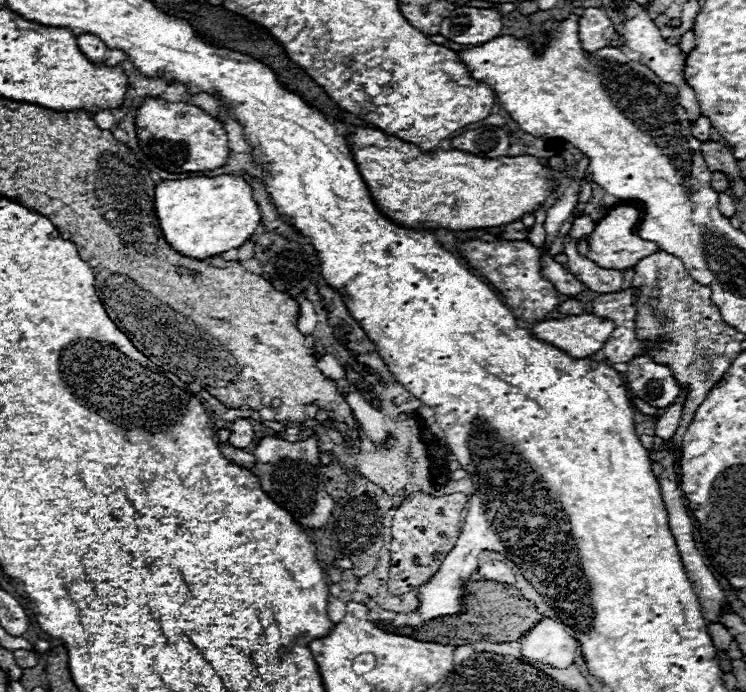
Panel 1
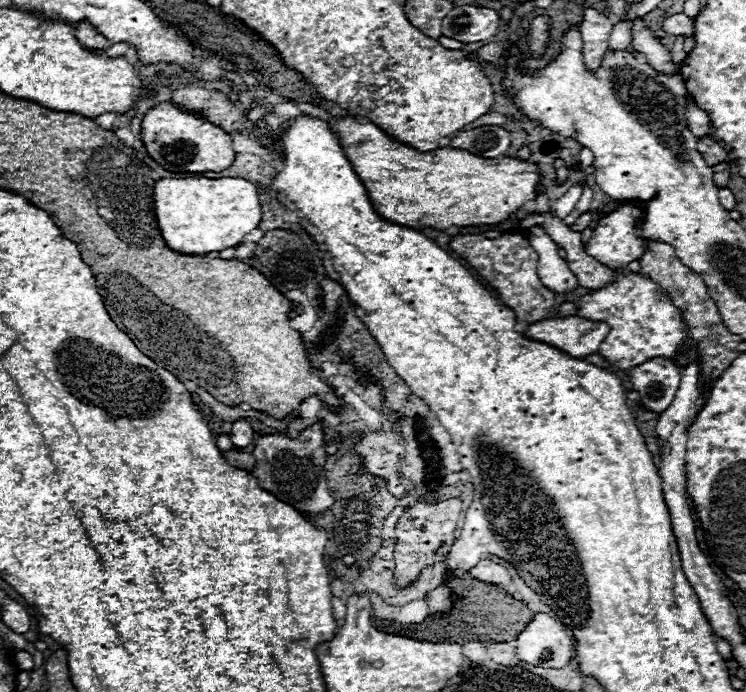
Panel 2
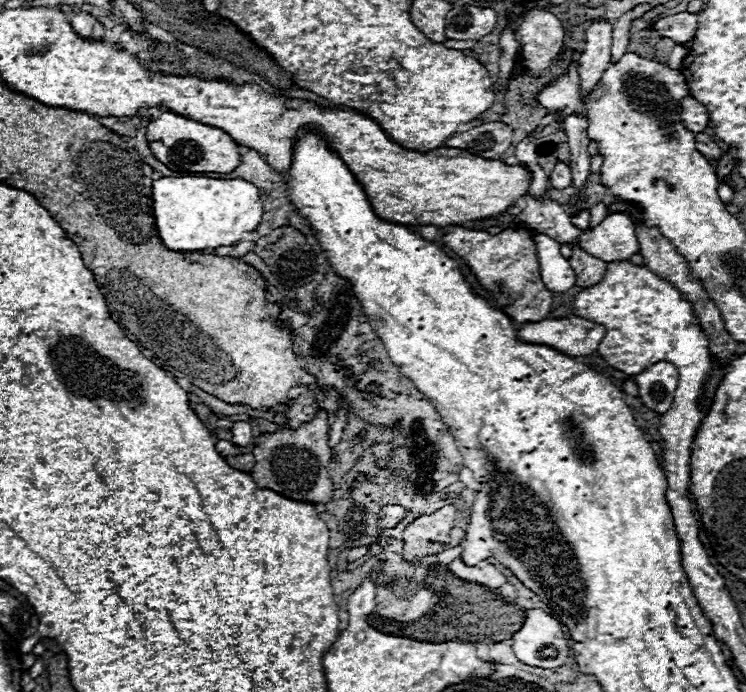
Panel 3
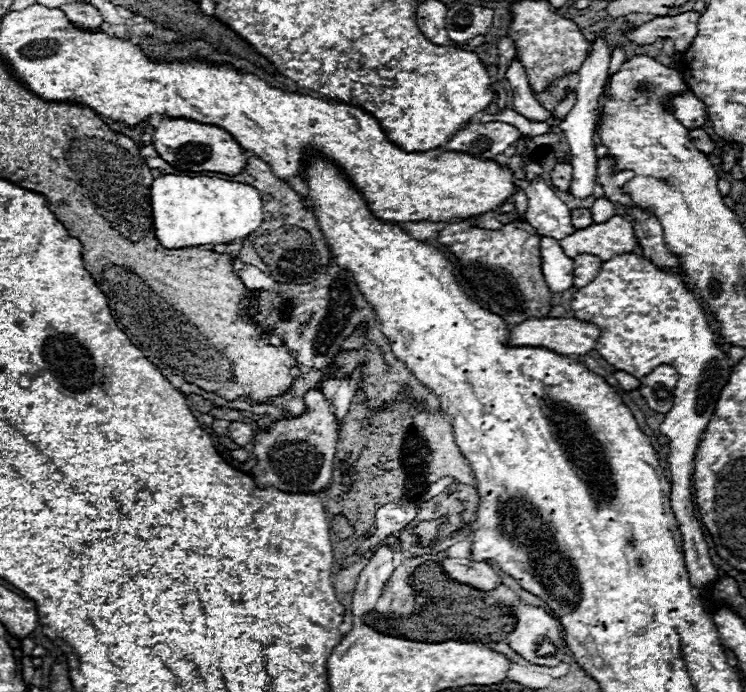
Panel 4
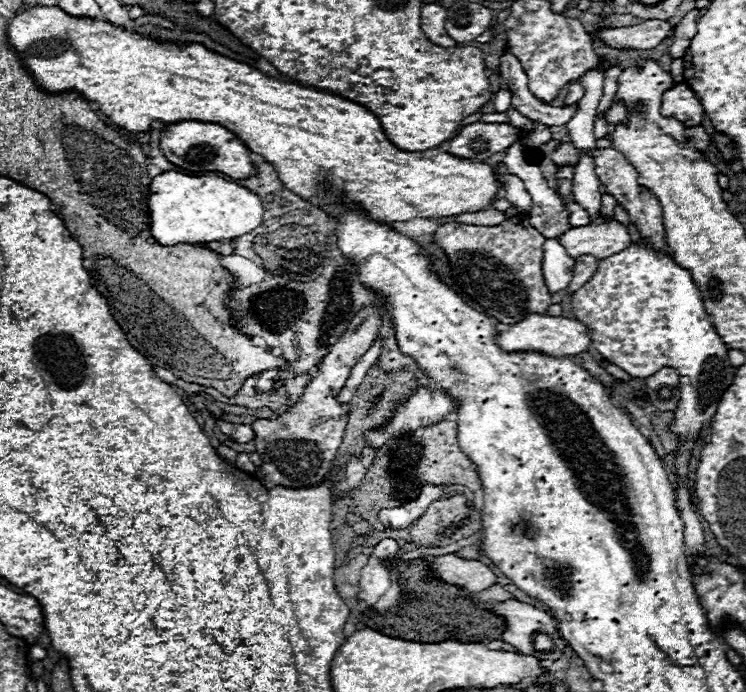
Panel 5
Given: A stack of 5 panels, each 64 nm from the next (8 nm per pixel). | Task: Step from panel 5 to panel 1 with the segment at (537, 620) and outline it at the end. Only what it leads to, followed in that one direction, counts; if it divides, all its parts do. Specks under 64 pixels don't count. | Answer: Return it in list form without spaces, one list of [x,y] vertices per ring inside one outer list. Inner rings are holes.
[[[542,618],[520,640],[520,654],[526,660],[536,660],[554,668],[568,668],[576,662],[578,642],[572,628],[554,618]]]

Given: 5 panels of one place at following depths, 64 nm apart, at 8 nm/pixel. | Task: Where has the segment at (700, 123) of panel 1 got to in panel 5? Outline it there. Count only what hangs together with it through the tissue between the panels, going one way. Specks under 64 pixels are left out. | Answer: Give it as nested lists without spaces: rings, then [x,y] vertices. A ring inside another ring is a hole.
[[[678,84],[672,90],[664,92],[660,112],[664,116],[680,120],[684,126],[698,126],[704,118],[704,108],[700,100],[686,84]]]

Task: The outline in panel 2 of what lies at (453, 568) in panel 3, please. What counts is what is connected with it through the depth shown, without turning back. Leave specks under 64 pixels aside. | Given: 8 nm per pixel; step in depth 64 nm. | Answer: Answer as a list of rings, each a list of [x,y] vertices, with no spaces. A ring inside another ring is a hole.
[[[482,560],[478,566],[474,566],[466,574],[468,574],[468,578],[476,578],[476,580],[482,580],[482,582],[492,582],[492,584],[498,584],[498,586],[506,586],[506,584],[512,582],[506,568],[494,564],[492,560]]]

